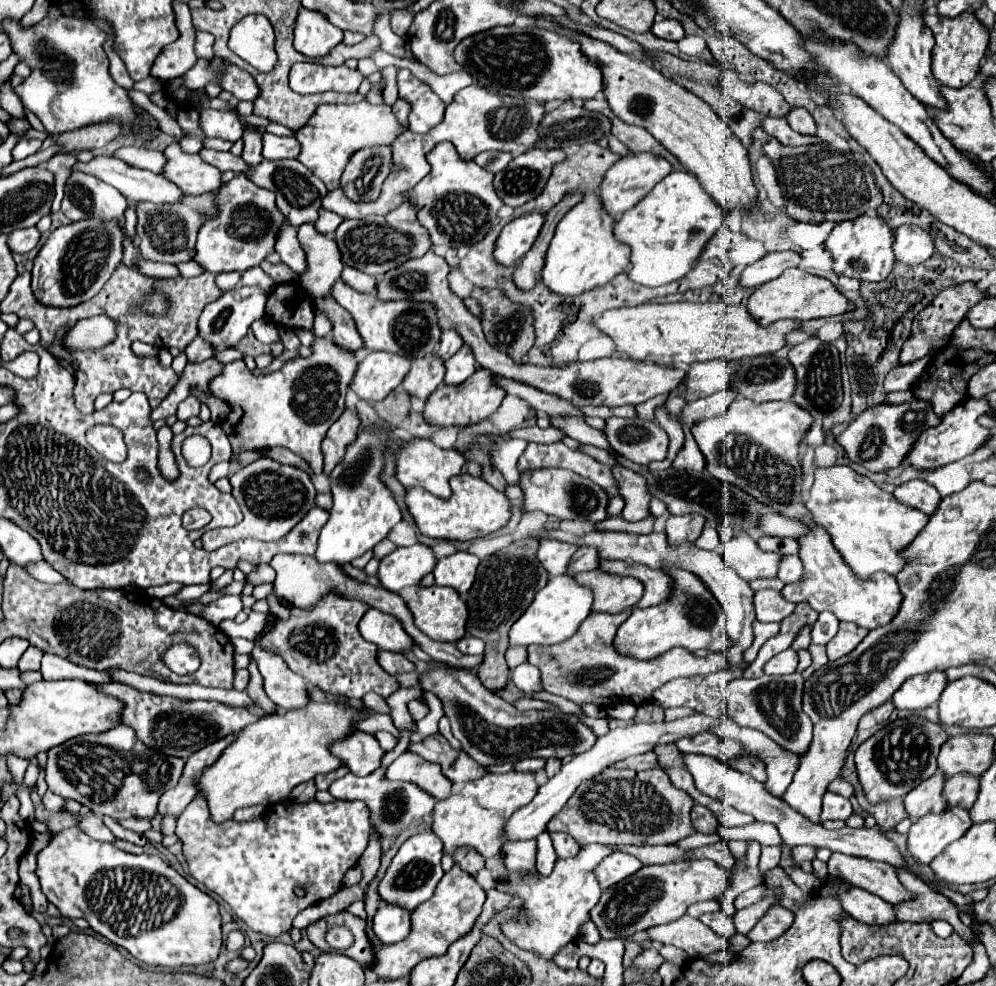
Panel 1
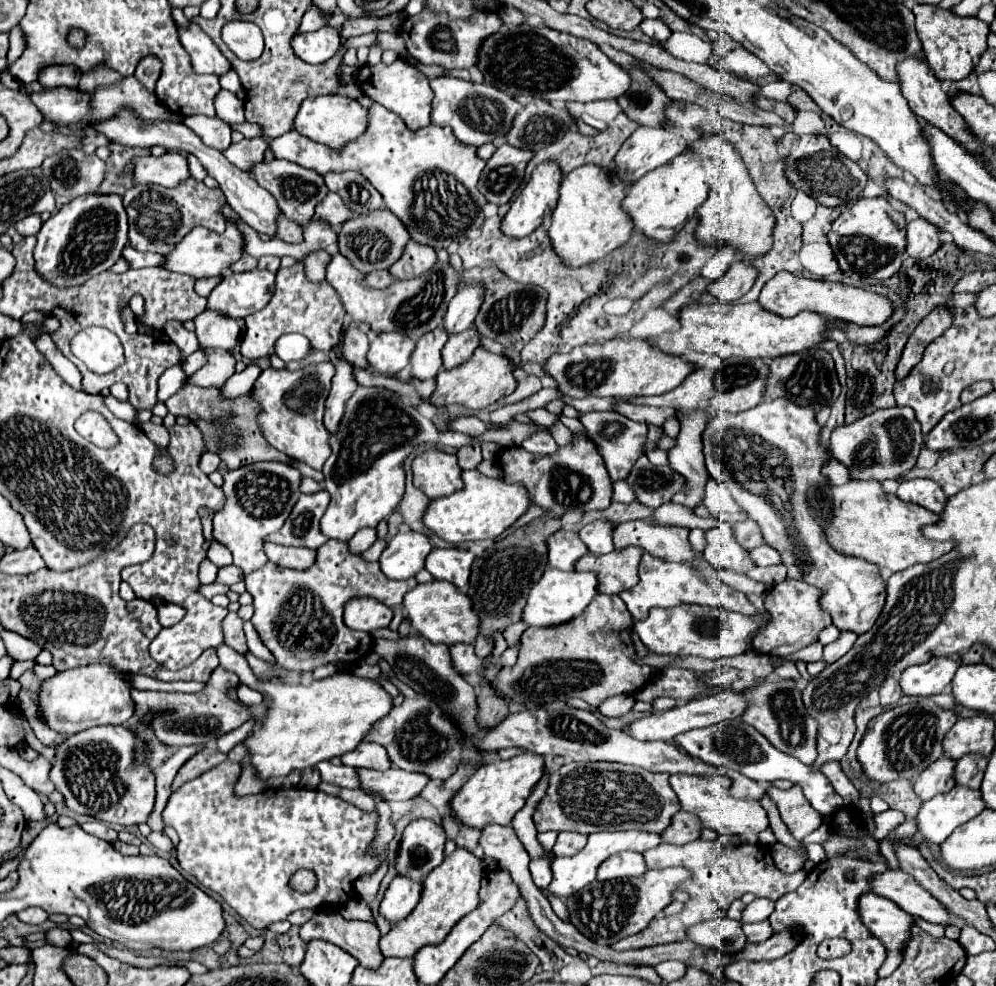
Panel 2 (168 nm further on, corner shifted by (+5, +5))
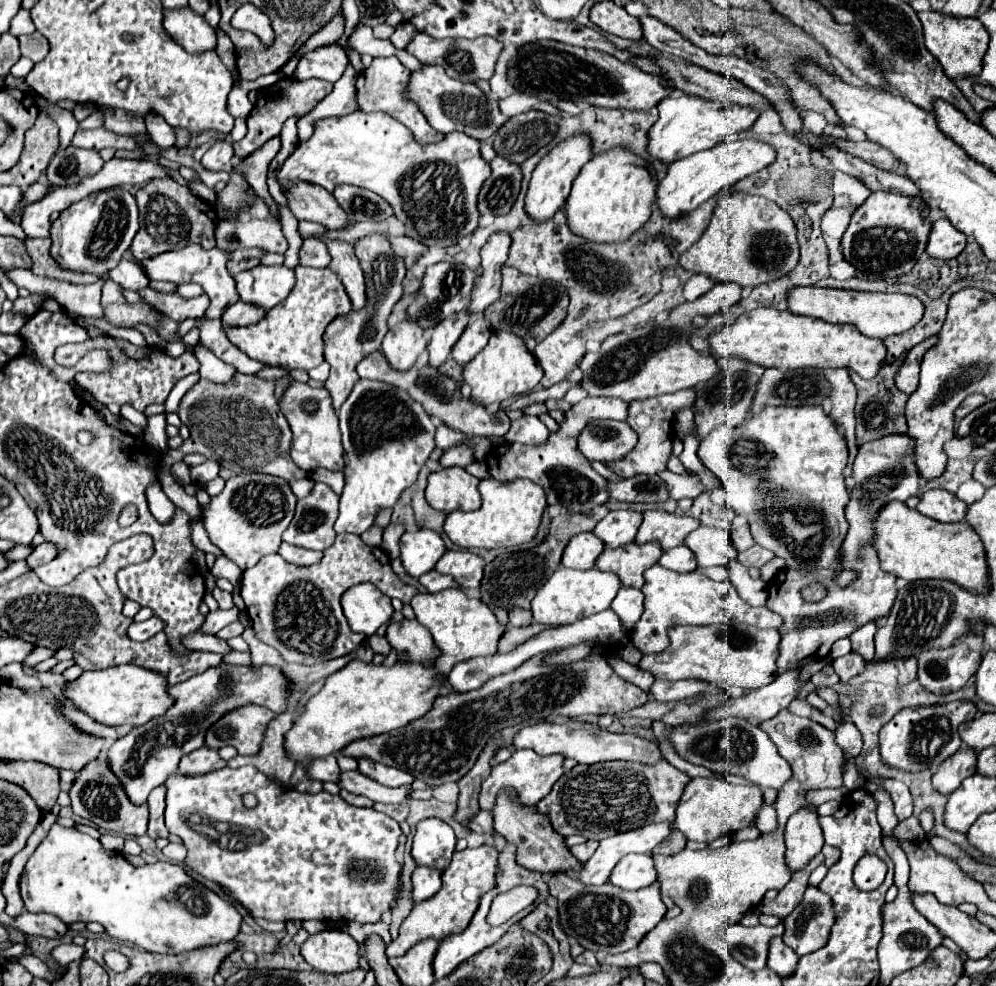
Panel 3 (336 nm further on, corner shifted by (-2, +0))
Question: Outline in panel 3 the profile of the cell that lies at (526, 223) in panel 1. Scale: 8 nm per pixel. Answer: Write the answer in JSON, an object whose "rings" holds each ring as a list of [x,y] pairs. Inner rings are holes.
{"rings":[[[575,134],[567,140],[563,140],[561,144],[557,144],[555,148],[551,148],[543,156],[543,160],[533,170],[529,190],[527,190],[527,198],[525,198],[525,206],[527,206],[529,216],[535,216],[535,220],[543,222],[543,220],[549,220],[565,204],[565,200],[571,192],[573,180],[577,178],[583,164],[587,164],[591,160],[591,150],[593,150],[591,136],[589,134]]]}

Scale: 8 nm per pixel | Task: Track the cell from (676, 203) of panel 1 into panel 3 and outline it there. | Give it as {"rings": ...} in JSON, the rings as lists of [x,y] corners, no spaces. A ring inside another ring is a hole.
{"rings":[[[735,138],[729,142],[721,142],[711,150],[701,150],[693,156],[681,158],[669,166],[667,176],[659,182],[657,206],[667,218],[681,216],[687,210],[693,210],[711,196],[715,196],[723,188],[727,189],[729,186],[731,188],[739,180],[767,168],[769,164],[775,162],[775,156],[777,156],[775,148],[767,142],[759,142],[753,138]]]}

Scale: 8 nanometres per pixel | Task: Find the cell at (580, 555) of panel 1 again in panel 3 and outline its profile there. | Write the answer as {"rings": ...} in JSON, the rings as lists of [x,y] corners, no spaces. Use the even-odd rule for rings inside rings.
{"rings":[[[611,510],[593,530],[597,538],[609,548],[619,548],[635,540],[635,534],[643,522],[643,512],[637,510]]]}

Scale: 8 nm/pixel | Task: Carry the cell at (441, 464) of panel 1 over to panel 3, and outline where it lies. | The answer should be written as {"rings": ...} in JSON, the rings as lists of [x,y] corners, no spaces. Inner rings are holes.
{"rings":[[[459,466],[443,468],[439,472],[429,474],[425,500],[429,502],[431,508],[441,510],[445,514],[455,510],[471,512],[481,506],[477,484],[479,480]]]}

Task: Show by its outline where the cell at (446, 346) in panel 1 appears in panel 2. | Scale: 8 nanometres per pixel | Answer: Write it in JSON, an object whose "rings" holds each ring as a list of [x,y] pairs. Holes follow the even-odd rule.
{"rings":[[[480,283],[464,285],[464,289],[460,289],[448,305],[448,311],[442,321],[444,331],[448,335],[466,331],[470,327],[470,323],[474,321],[478,309],[482,305],[482,299],[484,299],[484,289]]]}

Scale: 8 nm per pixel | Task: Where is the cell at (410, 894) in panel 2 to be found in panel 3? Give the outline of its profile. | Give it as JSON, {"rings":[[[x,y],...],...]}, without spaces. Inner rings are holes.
{"rings":[[[419,866],[413,872],[413,900],[419,904],[431,898],[441,888],[441,868]]]}

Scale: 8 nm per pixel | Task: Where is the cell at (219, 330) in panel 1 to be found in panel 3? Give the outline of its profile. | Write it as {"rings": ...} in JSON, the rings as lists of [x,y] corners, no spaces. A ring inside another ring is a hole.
{"rings":[[[255,266],[235,276],[239,298],[271,310],[289,296],[295,286],[295,270],[281,266]]]}

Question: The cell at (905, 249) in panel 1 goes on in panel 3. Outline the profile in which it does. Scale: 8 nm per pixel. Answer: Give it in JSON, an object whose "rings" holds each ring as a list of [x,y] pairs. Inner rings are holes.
{"rings":[[[941,218],[933,222],[933,230],[927,244],[927,252],[933,258],[941,258],[941,260],[957,258],[963,252],[965,244],[967,244],[967,238],[961,236],[961,232],[957,232],[957,228],[949,224],[949,220]]]}

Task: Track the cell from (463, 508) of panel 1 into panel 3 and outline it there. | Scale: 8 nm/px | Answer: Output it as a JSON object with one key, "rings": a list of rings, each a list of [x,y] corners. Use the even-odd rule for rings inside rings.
{"rings":[[[493,478],[479,482],[483,504],[475,512],[453,512],[445,520],[445,534],[461,548],[501,548],[531,542],[537,536],[541,516],[547,508],[545,492],[539,484],[519,478],[513,482],[497,482]]]}

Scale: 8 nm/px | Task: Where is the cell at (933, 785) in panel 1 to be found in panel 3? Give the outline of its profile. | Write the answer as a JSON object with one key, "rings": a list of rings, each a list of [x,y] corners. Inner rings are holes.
{"rings":[[[959,748],[949,760],[943,760],[939,770],[933,774],[933,786],[941,794],[951,794],[961,786],[961,780],[971,776],[977,768],[977,752],[969,748]]]}

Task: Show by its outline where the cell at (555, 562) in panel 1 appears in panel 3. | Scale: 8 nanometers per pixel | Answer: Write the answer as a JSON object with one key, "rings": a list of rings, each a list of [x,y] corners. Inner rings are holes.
{"rings":[[[577,534],[569,540],[565,552],[563,552],[563,566],[577,568],[577,570],[589,570],[595,566],[597,556],[605,550],[605,544],[593,534]]]}

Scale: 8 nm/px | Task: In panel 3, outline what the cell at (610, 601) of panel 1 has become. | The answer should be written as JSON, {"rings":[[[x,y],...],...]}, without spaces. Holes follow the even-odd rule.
{"rings":[[[629,542],[621,548],[615,548],[615,550],[607,548],[597,558],[595,566],[599,570],[615,572],[621,578],[623,586],[641,588],[643,586],[643,572],[647,568],[651,568],[653,564],[657,564],[661,554],[663,554],[663,550],[655,542],[647,542],[647,544]]]}

